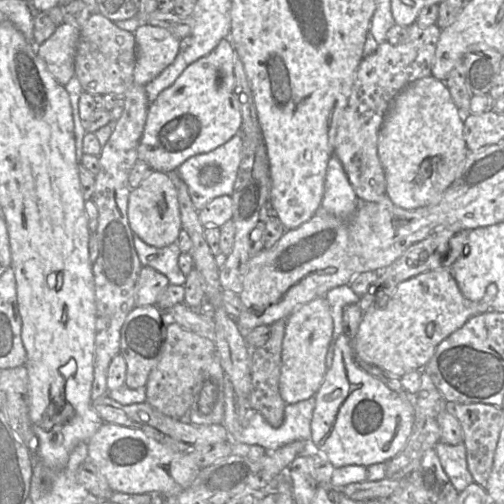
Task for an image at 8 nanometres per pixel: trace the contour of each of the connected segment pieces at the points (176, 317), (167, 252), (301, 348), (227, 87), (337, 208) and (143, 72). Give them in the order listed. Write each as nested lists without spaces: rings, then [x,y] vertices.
[[[185,303],[161,310],[165,325],[177,323],[182,328],[194,332],[202,337],[214,340],[215,343],[215,322],[214,320],[204,320],[197,311],[189,308]]]
[[[135,234],[133,241],[142,266],[150,266],[164,274],[171,285],[184,286],[186,276],[178,267],[178,258],[181,251],[176,242],[164,248],[157,248],[146,244]]]
[[[325,296],[298,307],[286,318],[279,379],[279,392],[286,404],[307,400],[319,390],[327,371],[326,356],[333,330],[330,305]]]
[[[229,38],[222,39],[212,52],[188,65],[174,83],[157,96],[148,108],[138,146],[138,161],[148,164],[151,170],[165,173],[176,171],[188,158],[214,150],[241,130],[241,106],[236,95],[234,74],[235,55]]]
[[[332,155],[328,161],[320,207],[342,220],[348,220],[354,215],[360,202],[341,161]]]
[[[141,24],[133,33],[136,42],[134,83],[146,85],[168,67],[180,52],[180,40],[162,27]]]

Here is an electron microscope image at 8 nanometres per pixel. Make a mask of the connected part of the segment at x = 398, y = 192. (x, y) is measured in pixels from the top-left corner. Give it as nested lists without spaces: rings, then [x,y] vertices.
[[[430,75],[408,84],[392,101],[378,136],[378,154],[385,171],[386,194],[406,210],[436,203],[461,174],[469,150],[464,138],[464,114],[459,111],[445,82]]]

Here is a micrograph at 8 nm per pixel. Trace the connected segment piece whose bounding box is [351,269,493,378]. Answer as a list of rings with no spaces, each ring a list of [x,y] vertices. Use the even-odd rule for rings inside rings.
[[[450,269],[423,272],[398,284],[385,307],[363,313],[351,348],[362,361],[399,378],[421,371],[444,339],[473,316],[493,311],[490,304],[478,303],[463,296]]]

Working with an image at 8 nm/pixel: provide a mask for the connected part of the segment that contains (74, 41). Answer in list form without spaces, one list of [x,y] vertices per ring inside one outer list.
[[[62,23],[37,47],[38,56],[45,62],[48,71],[60,85],[66,85],[74,76],[79,35],[80,29]]]

